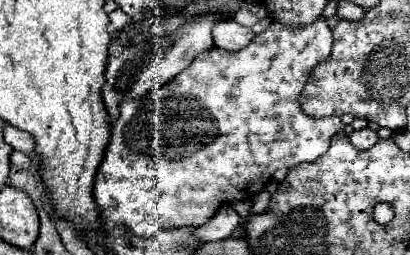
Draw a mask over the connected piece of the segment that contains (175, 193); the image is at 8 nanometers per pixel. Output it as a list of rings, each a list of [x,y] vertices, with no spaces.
[[[319,16],[311,24],[299,24],[299,26],[293,26],[293,28],[283,26],[279,20],[273,20],[269,24],[269,28],[263,30],[261,34],[257,34],[251,40],[251,44],[245,46],[243,50],[229,52],[229,50],[223,50],[223,48],[209,48],[209,50],[201,52],[189,64],[189,68],[185,68],[173,80],[169,80],[167,84],[157,88],[155,96],[153,96],[153,92],[149,92],[149,96],[145,96],[145,100],[129,100],[129,102],[121,104],[119,120],[111,128],[109,144],[105,148],[103,160],[101,160],[101,164],[97,168],[97,174],[95,174],[95,180],[93,180],[93,200],[95,200],[97,210],[99,210],[99,220],[103,224],[107,224],[107,226],[127,226],[133,234],[137,234],[141,238],[151,238],[161,230],[173,230],[173,228],[183,228],[183,226],[203,226],[219,212],[219,208],[231,206],[231,204],[237,204],[237,202],[253,200],[255,194],[265,190],[265,186],[271,180],[273,172],[277,172],[281,168],[291,170],[301,162],[317,160],[321,154],[327,152],[331,136],[341,132],[345,128],[345,124],[341,122],[341,118],[335,118],[335,116],[329,116],[329,118],[307,116],[301,110],[299,96],[301,96],[301,90],[303,90],[311,70],[317,64],[321,64],[323,60],[329,58],[331,48],[333,48],[333,34],[331,34],[331,28],[329,28],[325,16]]]

